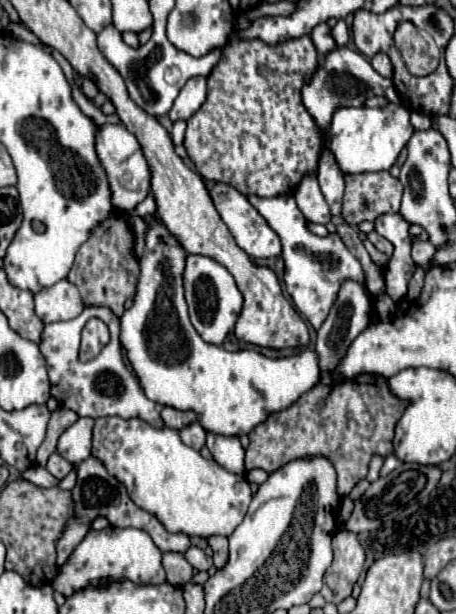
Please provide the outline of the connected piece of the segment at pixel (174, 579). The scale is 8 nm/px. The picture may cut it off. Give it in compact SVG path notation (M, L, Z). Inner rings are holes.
M163 553L163 567L167 573L167 581L171 585L183 587L193 577L193 573L191 573L193 567L185 561L185 557L181 553Z

